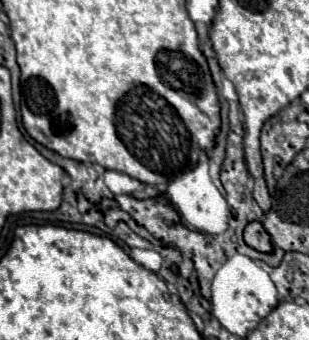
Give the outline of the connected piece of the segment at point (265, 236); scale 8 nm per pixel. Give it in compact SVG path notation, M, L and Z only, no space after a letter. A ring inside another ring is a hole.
M251 221L245 227L245 243L261 253L273 253L273 243L269 233L263 229L263 225L259 221Z

